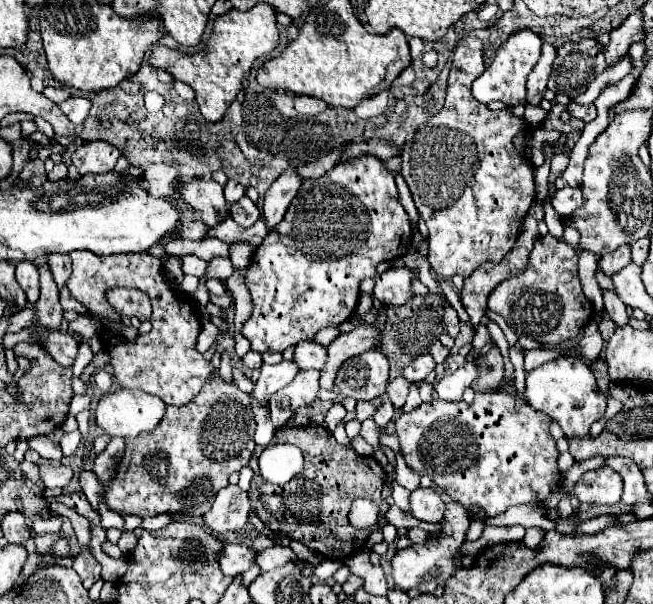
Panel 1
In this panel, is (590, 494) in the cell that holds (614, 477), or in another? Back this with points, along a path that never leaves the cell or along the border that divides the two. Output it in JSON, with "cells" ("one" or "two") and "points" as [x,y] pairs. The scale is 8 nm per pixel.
{"cells":"one","points":[[596,494]]}

